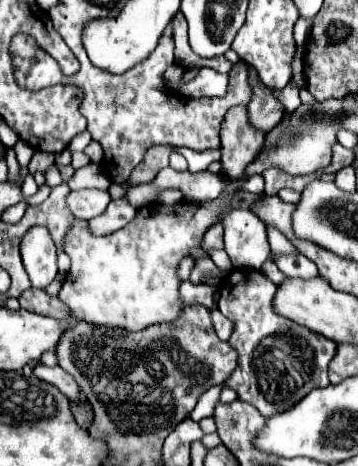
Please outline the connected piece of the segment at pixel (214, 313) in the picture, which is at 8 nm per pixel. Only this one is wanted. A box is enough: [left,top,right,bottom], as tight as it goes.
[211,309,233,341]

